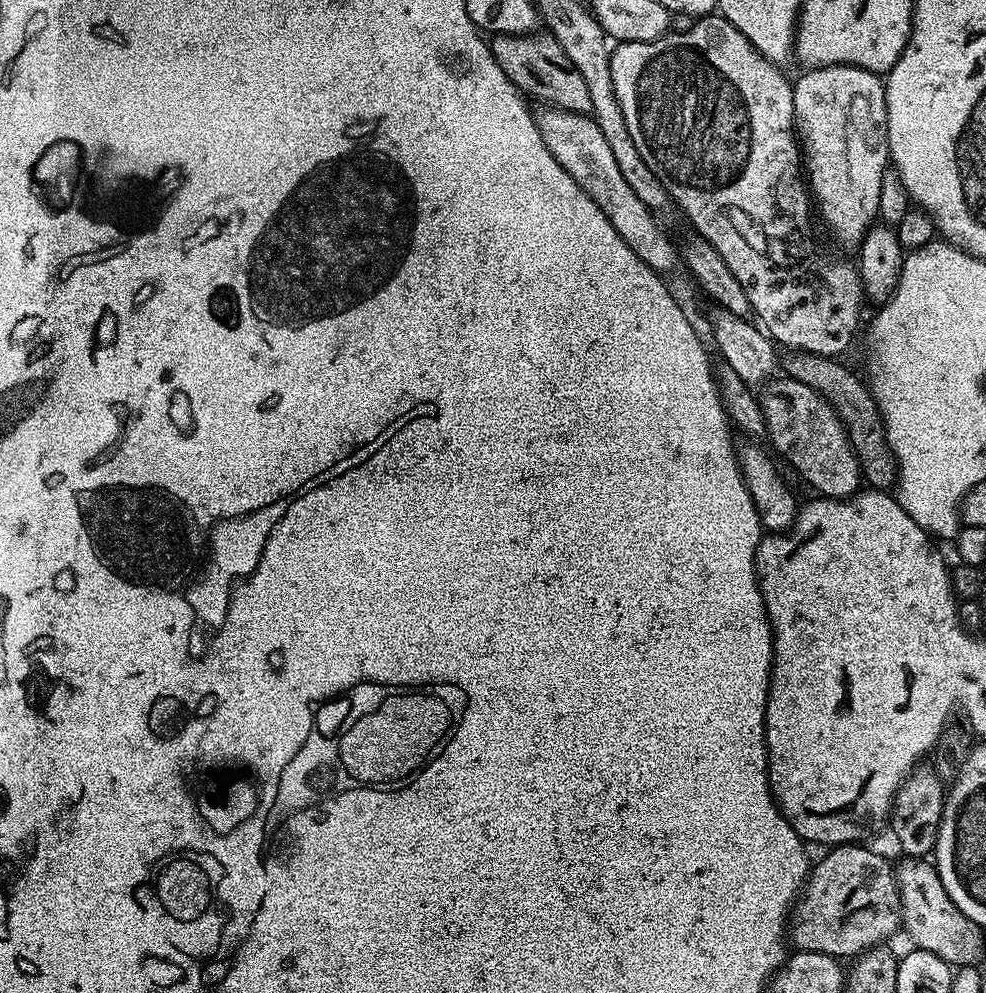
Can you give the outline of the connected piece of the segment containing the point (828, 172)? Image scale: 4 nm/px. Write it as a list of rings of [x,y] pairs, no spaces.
[[[849,64],[815,68],[803,73],[792,84],[794,131],[802,149],[806,184],[814,208],[820,211],[824,224],[844,244],[859,246],[868,229],[878,220],[878,194],[882,194],[882,178],[890,167],[888,127],[886,126],[886,94],[884,80],[877,73]]]

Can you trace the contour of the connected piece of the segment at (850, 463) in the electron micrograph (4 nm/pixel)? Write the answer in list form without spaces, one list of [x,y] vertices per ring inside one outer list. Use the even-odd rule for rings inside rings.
[[[781,375],[781,380],[769,379],[764,396],[759,397],[760,409],[764,415],[767,439],[772,439],[771,447],[777,457],[789,460],[800,471],[800,476],[808,484],[817,488],[824,498],[853,496],[862,484],[862,469],[856,454],[848,443],[846,425],[836,411],[831,408],[810,386]]]

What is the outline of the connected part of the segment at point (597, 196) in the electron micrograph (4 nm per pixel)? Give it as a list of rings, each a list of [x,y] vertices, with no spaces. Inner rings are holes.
[[[548,106],[543,110],[544,113],[535,117],[536,125],[542,134],[542,142],[546,142],[546,150],[554,154],[558,166],[562,166],[562,170],[566,170],[566,174],[570,174],[570,178],[574,178],[574,182],[586,190],[586,194],[606,214],[618,234],[622,235],[623,241],[648,266],[661,274],[667,274],[676,264],[678,266],[680,259],[677,247],[673,247],[658,229],[653,211],[627,185],[596,121],[585,113],[567,112],[564,108]]]

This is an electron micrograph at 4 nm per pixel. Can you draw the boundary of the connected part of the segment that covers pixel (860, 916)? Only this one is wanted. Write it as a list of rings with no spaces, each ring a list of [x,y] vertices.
[[[856,842],[841,844],[825,851],[828,853],[825,854],[824,860],[818,861],[817,864],[815,861],[811,865],[808,878],[798,893],[798,899],[786,924],[786,932],[795,951],[817,952],[837,958],[855,958],[865,949],[879,945],[883,941],[882,938],[890,935],[895,928],[901,927],[900,895],[896,890],[893,865],[888,865],[886,857],[860,847],[864,846]]]

